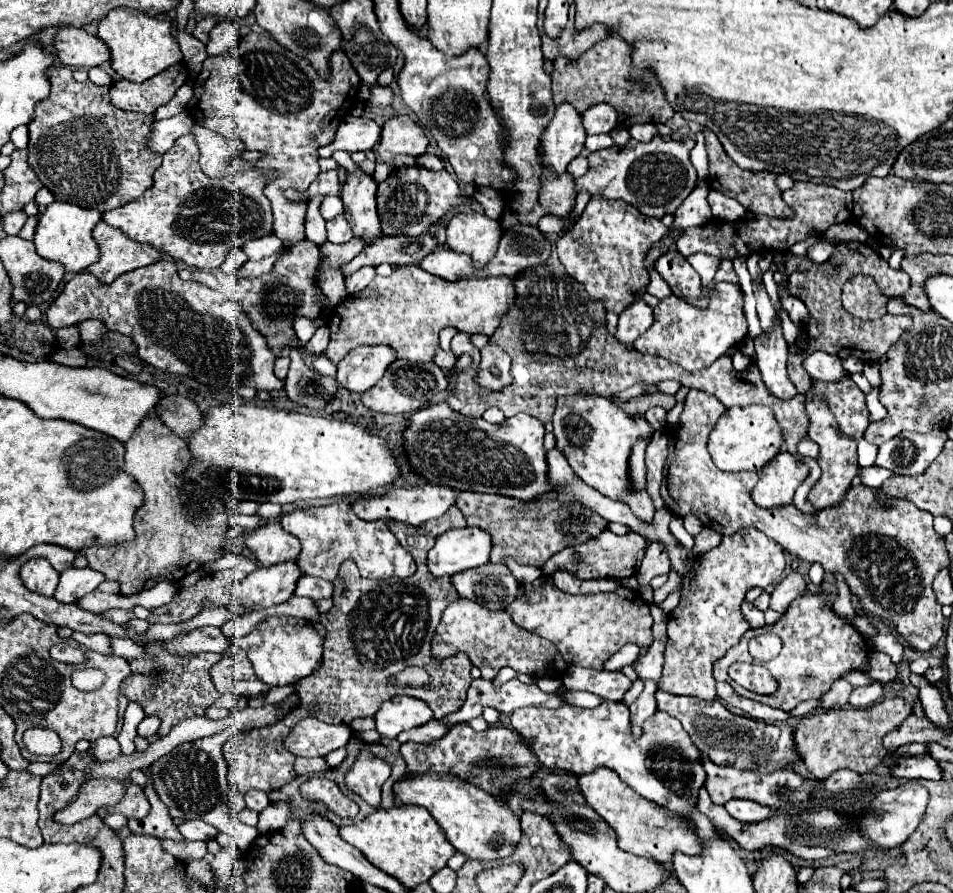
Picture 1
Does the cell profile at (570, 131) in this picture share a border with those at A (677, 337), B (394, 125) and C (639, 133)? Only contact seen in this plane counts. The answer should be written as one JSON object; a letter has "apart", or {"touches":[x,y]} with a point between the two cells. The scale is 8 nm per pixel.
{"A":"apart","B":"apart","C":"apart"}

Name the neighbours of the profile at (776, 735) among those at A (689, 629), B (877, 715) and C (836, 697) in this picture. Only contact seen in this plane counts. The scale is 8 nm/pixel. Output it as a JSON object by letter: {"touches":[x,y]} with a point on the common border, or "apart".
{"A":{"touches":[686,695]},"B":{"touches":[795,745]},"C":"apart"}

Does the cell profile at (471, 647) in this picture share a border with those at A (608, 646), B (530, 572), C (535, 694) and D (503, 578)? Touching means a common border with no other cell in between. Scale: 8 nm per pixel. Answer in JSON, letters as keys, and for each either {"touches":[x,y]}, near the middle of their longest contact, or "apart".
{"A":{"touches":[537,634]},"B":"apart","C":{"touches":[486,678]},"D":{"touches":[480,605]}}

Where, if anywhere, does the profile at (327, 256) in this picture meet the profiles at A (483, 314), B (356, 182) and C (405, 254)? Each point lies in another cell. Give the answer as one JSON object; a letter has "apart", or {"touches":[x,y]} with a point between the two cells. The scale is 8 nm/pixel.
{"A":{"touches":[341,301]},"B":{"touches":[360,240]},"C":{"touches":[351,259]}}

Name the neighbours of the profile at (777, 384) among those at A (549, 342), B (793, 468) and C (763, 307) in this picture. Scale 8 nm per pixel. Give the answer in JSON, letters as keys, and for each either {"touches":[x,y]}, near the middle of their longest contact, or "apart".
{"A":{"touches":[766,386]},"B":"apart","C":{"touches":[772,328]}}

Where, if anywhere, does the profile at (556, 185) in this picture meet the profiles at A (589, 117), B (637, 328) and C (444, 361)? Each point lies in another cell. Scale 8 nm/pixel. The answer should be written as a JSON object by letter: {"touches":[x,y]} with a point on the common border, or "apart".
{"A":"apart","B":"apart","C":"apart"}

